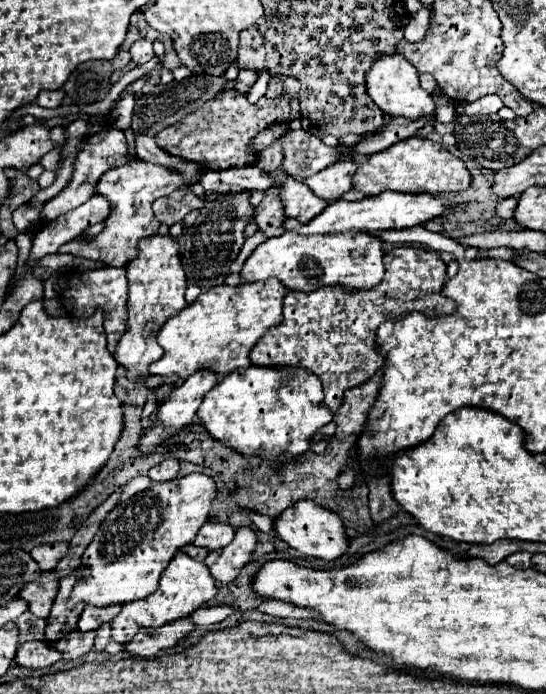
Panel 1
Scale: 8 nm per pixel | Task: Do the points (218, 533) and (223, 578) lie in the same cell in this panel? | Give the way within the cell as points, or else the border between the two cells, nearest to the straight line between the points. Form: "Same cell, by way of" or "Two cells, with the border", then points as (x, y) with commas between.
Two cells, with the border (209, 551), (222, 551), (226, 549), (226, 546), (234, 539), (235, 529)

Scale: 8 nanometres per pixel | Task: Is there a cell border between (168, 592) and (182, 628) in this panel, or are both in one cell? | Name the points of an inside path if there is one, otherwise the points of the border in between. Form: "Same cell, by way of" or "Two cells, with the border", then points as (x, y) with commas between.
Two cells, with the border (124, 645), (131, 643), (139, 635), (141, 629), (159, 628), (166, 624), (174, 623), (176, 620), (191, 617)

